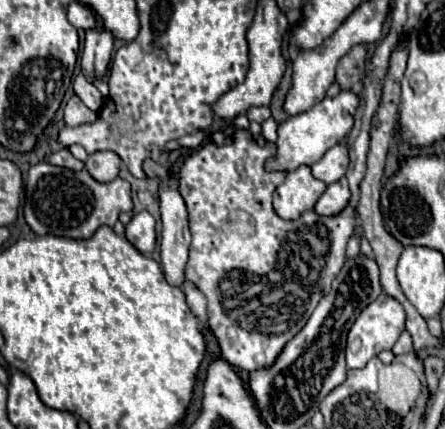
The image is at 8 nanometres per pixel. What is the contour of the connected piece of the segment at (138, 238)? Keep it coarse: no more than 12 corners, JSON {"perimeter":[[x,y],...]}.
{"perimeter":[[143,210],[125,226],[127,240],[151,254],[155,218]]}

